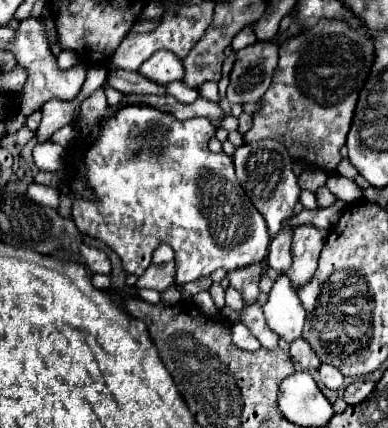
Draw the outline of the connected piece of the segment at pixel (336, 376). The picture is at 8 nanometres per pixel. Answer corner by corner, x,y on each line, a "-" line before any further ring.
322,364
318,374
320,374
320,380
324,382
324,386
330,388
330,390
340,390
342,384
344,384
342,372
338,372
338,368
334,368
330,364

